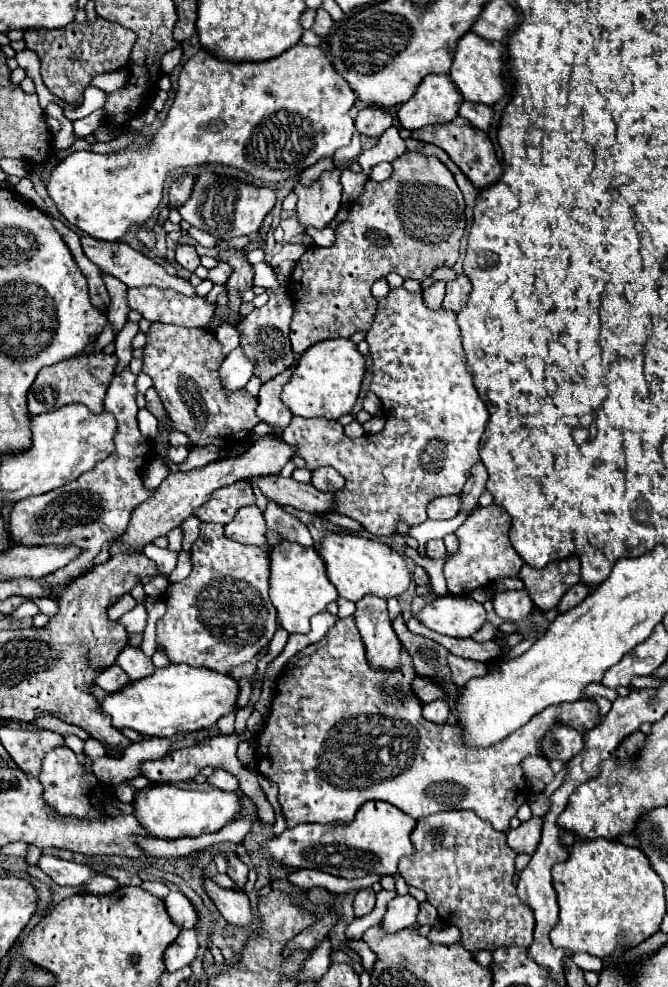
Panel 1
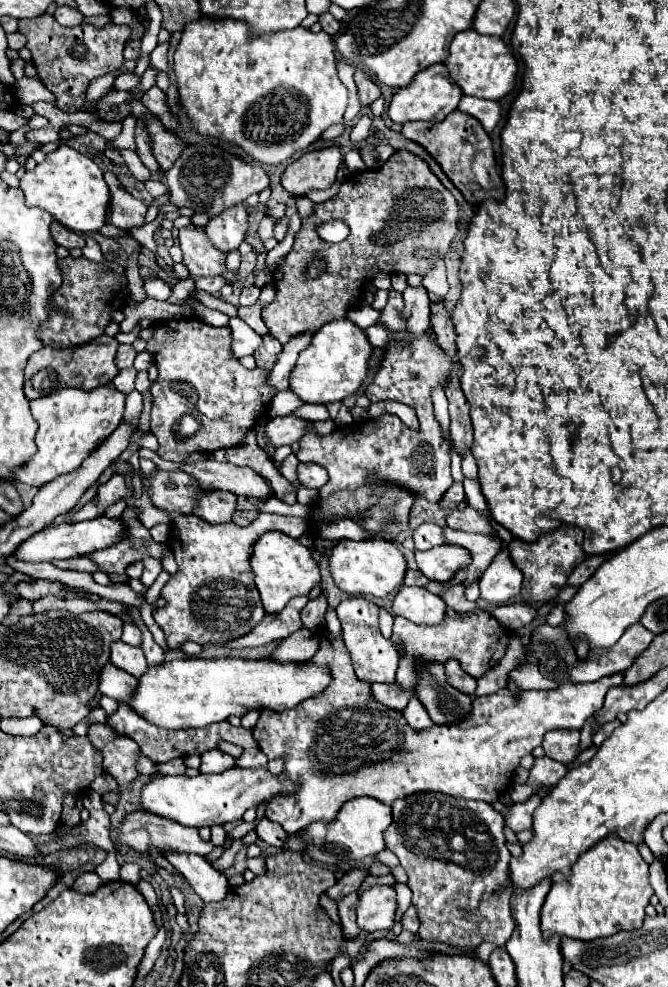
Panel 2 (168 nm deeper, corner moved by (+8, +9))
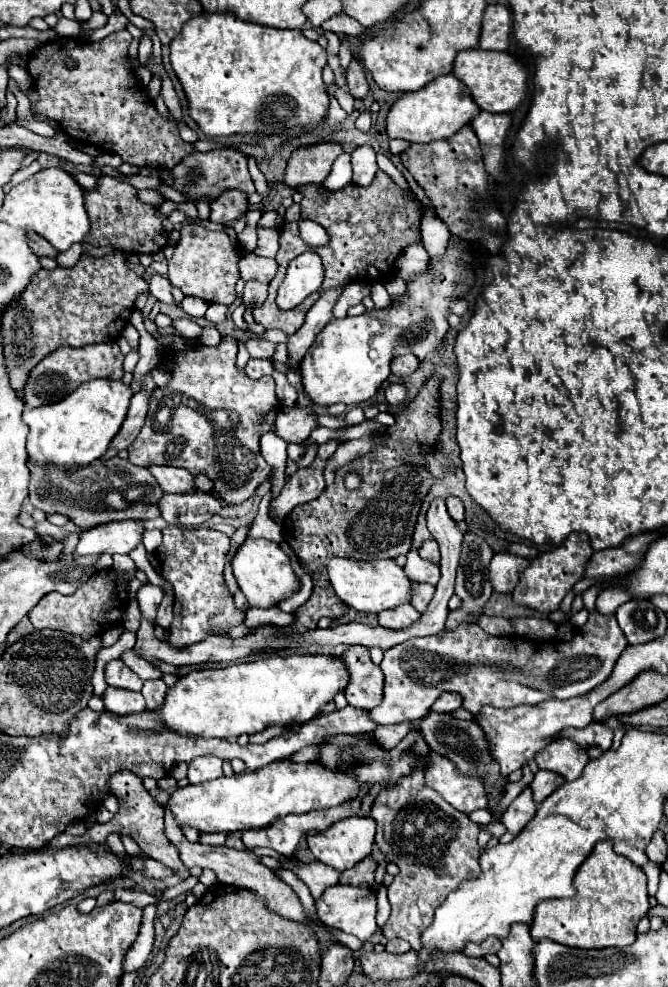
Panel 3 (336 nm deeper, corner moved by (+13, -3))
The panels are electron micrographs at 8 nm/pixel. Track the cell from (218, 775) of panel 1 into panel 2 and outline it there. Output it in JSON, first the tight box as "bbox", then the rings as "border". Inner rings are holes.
{"bbox":[200,749,234,773],"border":[[[210,749],[202,755],[202,765],[200,765],[200,773],[222,773],[230,767],[234,767],[234,757],[220,751],[220,749]]]}

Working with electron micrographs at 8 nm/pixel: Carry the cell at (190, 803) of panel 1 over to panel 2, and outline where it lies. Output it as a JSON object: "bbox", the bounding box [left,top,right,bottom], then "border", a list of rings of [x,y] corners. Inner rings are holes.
{"bbox":[140,767,294,827],"border":[[[232,767],[218,775],[178,775],[178,777],[162,777],[156,775],[150,783],[142,787],[140,805],[144,811],[150,811],[158,817],[172,819],[184,827],[212,827],[224,825],[228,821],[242,819],[244,811],[256,807],[262,801],[270,801],[274,795],[294,791],[294,783],[284,775],[270,775],[266,767],[258,769],[240,769]]]}

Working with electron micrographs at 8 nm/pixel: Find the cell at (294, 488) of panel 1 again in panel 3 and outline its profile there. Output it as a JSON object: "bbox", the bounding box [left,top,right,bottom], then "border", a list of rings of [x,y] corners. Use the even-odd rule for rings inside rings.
{"bbox":[147,465,193,493],"border":[[[151,465],[147,467],[151,471],[151,475],[155,477],[155,481],[159,483],[159,487],[165,493],[185,493],[185,491],[193,491],[193,475],[187,475],[185,469],[179,467],[167,467],[167,465]]]}

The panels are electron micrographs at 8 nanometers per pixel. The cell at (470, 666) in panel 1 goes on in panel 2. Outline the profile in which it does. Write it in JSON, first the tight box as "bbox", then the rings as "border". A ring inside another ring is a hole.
{"bbox":[444,659,476,695],"border":[[[448,659],[444,663],[444,667],[446,667],[448,683],[452,687],[456,687],[458,691],[462,691],[466,695],[474,695],[474,691],[476,691],[476,679],[472,675],[468,675],[466,671],[462,671],[462,665],[456,659]]]}

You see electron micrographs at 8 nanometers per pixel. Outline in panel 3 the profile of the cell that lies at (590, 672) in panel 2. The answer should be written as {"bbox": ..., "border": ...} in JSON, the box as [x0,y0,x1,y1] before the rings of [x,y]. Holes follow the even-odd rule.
{"bbox":[369,611,627,725],"border":[[[599,611],[589,613],[587,623],[573,631],[571,641],[559,637],[547,641],[515,639],[515,635],[493,637],[479,625],[411,639],[385,651],[379,665],[385,675],[385,697],[379,707],[369,711],[369,717],[377,725],[419,721],[447,691],[459,693],[463,697],[463,707],[471,715],[479,715],[485,705],[507,709],[545,699],[579,697],[609,677],[615,661],[627,645],[625,635],[621,635],[621,629],[617,627],[615,615],[601,615]]]}

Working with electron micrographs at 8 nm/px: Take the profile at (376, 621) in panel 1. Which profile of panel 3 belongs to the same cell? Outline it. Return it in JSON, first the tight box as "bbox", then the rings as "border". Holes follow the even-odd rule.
{"bbox":[343,647,383,711],"border":[[[349,647],[343,653],[343,661],[351,673],[351,681],[345,689],[347,703],[357,709],[371,711],[383,699],[383,671],[371,663],[367,647]]]}

